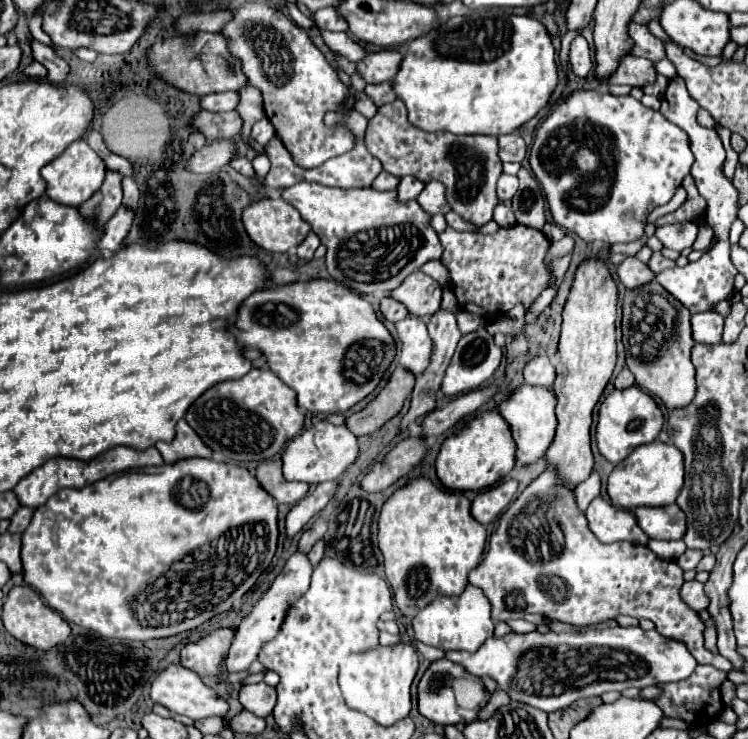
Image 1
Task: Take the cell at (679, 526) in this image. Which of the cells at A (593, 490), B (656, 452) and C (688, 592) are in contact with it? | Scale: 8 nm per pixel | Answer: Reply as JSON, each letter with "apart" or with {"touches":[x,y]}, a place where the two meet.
{"A":"apart","B":{"touches":[653,506]},"C":"apart"}

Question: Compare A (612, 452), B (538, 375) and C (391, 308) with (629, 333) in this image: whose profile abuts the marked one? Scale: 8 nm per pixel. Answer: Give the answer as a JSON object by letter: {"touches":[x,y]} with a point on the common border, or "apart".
{"A":{"touches":[646,391]},"B":"apart","C":"apart"}

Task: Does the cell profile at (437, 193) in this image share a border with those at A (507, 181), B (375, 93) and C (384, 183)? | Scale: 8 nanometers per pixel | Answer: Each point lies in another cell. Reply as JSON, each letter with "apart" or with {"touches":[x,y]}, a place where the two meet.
{"A":"apart","B":"apart","C":"apart"}

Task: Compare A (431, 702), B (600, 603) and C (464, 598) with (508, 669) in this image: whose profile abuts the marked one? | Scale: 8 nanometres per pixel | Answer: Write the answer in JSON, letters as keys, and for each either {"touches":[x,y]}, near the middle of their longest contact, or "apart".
{"A":{"touches":[459,663]},"B":{"touches":[679,642]},"C":{"touches":[468,650]}}

